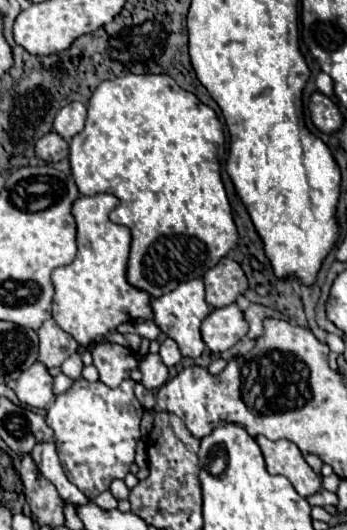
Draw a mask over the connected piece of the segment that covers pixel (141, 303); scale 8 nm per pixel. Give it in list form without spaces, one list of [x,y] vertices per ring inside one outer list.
[[[95,195],[95,197],[79,197],[73,203],[73,217],[77,221],[77,257],[71,265],[55,269],[53,271],[53,285],[55,285],[55,299],[53,299],[53,319],[59,323],[61,329],[65,329],[79,345],[91,343],[95,337],[101,337],[115,329],[121,323],[135,321],[135,319],[151,319],[153,307],[151,307],[151,295],[147,291],[141,291],[133,287],[127,281],[127,261],[129,261],[129,249],[131,249],[131,231],[125,225],[117,225],[109,219],[109,213],[119,205],[119,199],[115,195]]]

